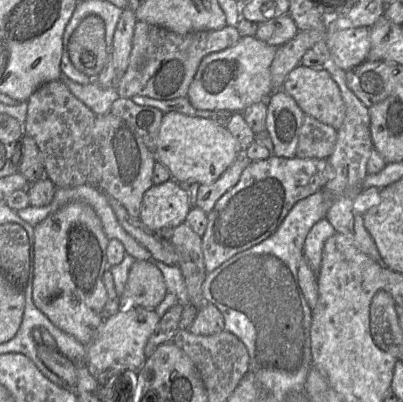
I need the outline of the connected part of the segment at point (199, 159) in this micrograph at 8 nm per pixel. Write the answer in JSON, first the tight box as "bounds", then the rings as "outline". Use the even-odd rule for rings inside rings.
{"bounds":[156,112,243,184],"outline":[[[170,112],[163,116],[157,138],[156,161],[164,165],[178,183],[211,184],[243,153],[227,130],[210,119]]]}

